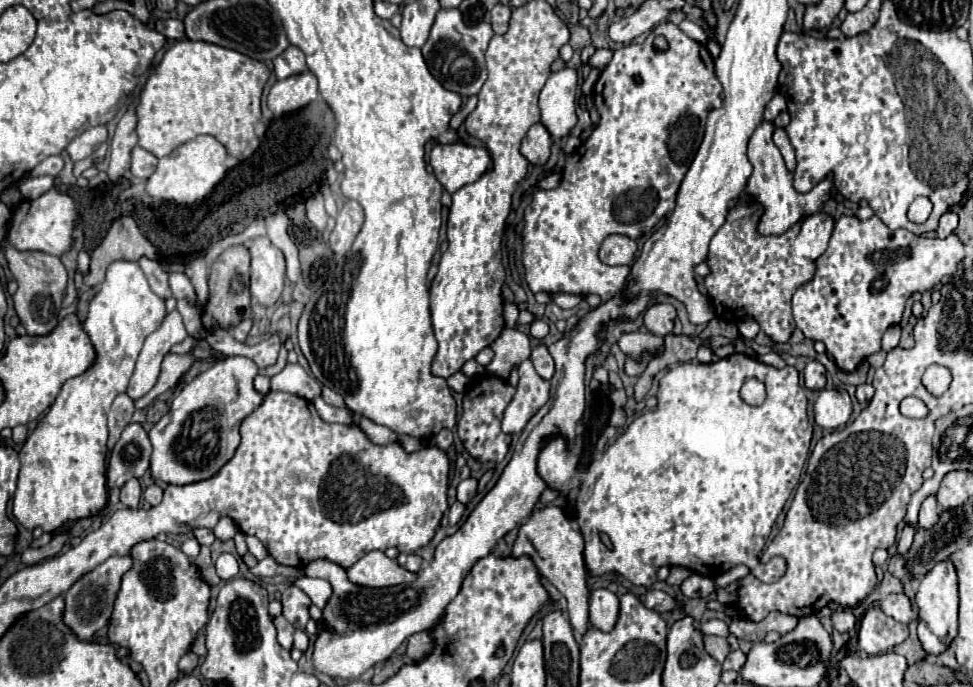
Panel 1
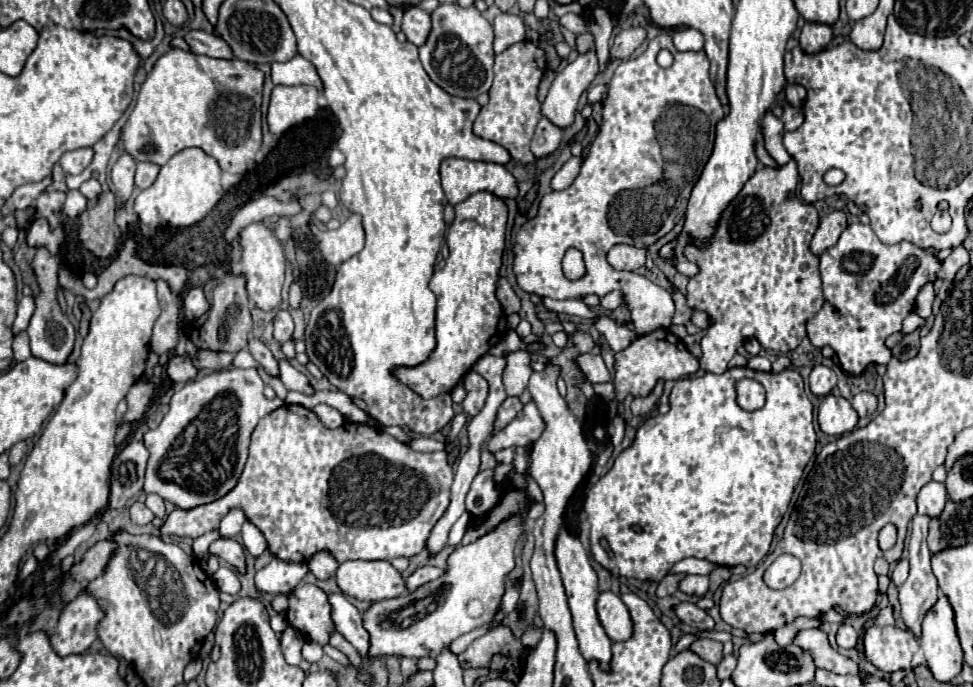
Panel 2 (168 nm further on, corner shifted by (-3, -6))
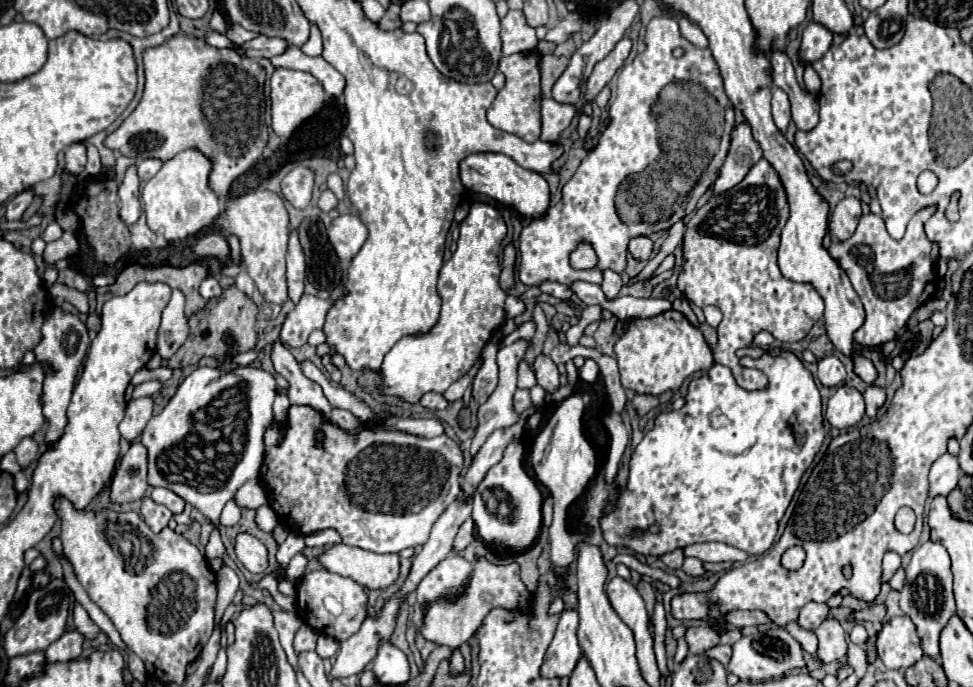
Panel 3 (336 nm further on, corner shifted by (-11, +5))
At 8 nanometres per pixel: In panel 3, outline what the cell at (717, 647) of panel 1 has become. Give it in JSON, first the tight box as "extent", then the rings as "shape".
{"extent":[686,626,720,654],"shape":[[[696,626],[686,630],[686,642],[690,646],[690,654],[704,654],[706,650],[720,644],[720,632],[710,626]]]}

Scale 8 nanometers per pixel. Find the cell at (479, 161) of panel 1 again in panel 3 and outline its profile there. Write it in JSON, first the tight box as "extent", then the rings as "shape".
{"extent":[460,154,550,218],"shape":[[[470,154],[470,156],[466,156],[460,162],[460,180],[466,190],[490,196],[496,202],[512,206],[522,216],[530,216],[530,218],[542,216],[550,202],[550,192],[548,192],[546,180],[538,172],[518,166],[506,154]]]}

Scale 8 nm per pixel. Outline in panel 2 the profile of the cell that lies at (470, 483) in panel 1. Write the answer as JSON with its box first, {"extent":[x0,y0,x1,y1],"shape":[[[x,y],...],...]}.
{"extent":[466,469,500,519],"shape":[[[494,469],[480,471],[472,481],[472,487],[466,497],[466,509],[474,519],[484,519],[490,509],[500,501],[500,491],[494,481]]]}

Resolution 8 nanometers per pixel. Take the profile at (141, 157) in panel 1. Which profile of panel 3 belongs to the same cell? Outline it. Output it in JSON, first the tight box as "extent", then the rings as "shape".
{"extent":[138,158,162,182],"shape":[[[158,158],[142,160],[142,162],[138,164],[138,176],[140,176],[140,180],[142,180],[142,182],[150,180],[150,178],[160,170],[160,166],[162,166],[162,162],[160,162]]]}

